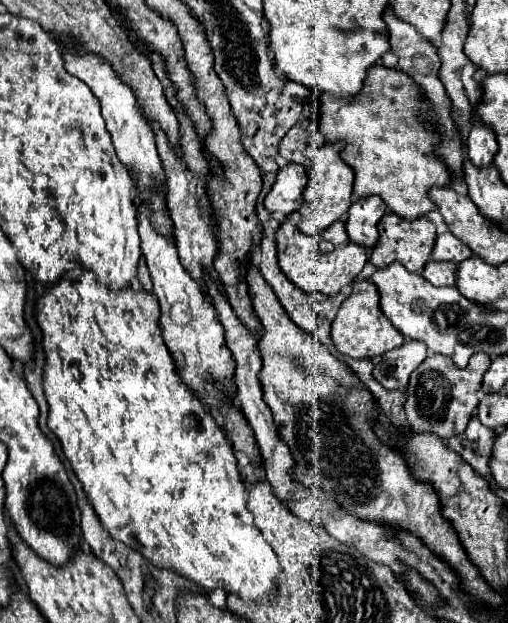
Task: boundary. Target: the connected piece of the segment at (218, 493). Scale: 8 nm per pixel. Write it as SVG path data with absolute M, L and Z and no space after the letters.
M74 269L66 273L56 287L46 287L44 297L38 299L36 319L44 331L44 341L42 341L46 351L44 393L50 405L48 427L60 439L62 451L70 461L78 481L84 485L86 497L92 503L102 527L106 527L106 531L114 535L114 539L122 541L130 549L144 555L154 567L172 569L206 591L220 587L228 595L238 595L246 603L262 603L262 599L274 599L274 595L278 595L278 575L282 573L282 569L278 567L278 559L272 547L264 541L262 533L254 525L252 515L246 507L248 493L238 471L234 449L226 439L224 431L210 415L210 411L206 411L206 407L202 407L202 403L198 403L198 399L190 395L190 387L186 387L186 383L178 379L178 367L174 367L174 361L170 359L170 351L166 351L166 343L162 339L162 333L158 331L158 313L160 307L152 293L134 291L130 287L130 289L122 289L118 295L112 295L94 279L90 271L84 269Z

